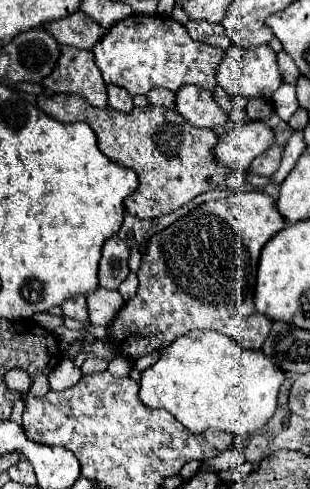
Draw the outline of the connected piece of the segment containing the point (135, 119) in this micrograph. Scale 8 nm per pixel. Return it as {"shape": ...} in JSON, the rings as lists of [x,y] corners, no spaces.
{"shape":[[[55,94],[51,98],[41,98],[39,108],[59,122],[85,122],[93,128],[99,140],[99,148],[107,158],[119,162],[121,166],[133,168],[139,176],[139,192],[125,200],[125,208],[131,216],[139,220],[153,220],[175,212],[203,192],[213,190],[227,170],[215,164],[211,148],[217,144],[219,136],[213,130],[199,130],[183,120],[173,108],[157,108],[153,104],[145,108],[135,108],[129,114],[115,112],[113,108],[95,108],[87,104],[81,96]]]}

